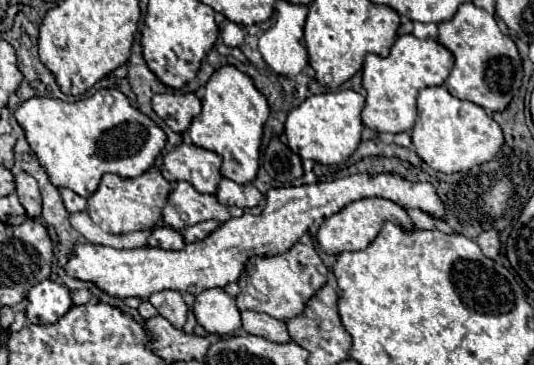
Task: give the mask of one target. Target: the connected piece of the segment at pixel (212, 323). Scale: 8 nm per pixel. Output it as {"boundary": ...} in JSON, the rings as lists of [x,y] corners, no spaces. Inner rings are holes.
{"boundary":[[[224,289],[202,291],[194,301],[196,321],[212,335],[232,335],[240,325],[240,311],[236,301]]]}

